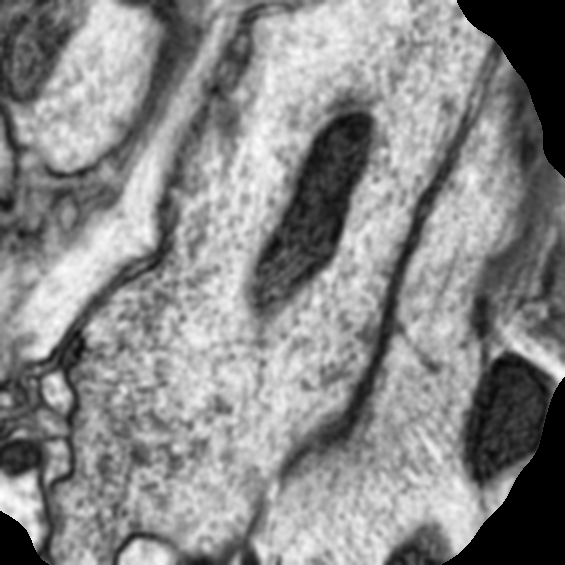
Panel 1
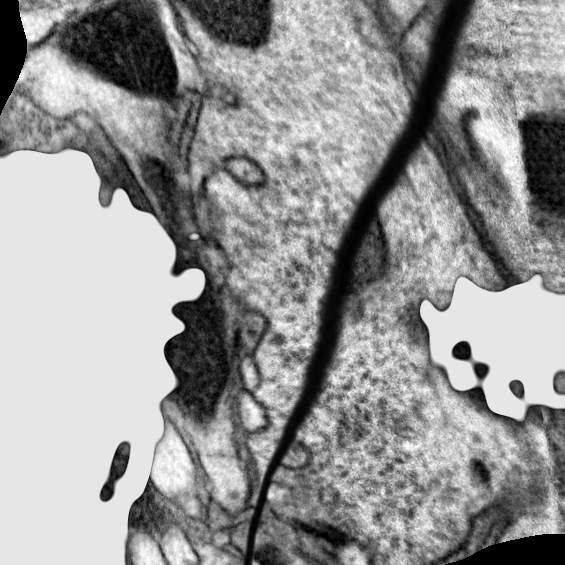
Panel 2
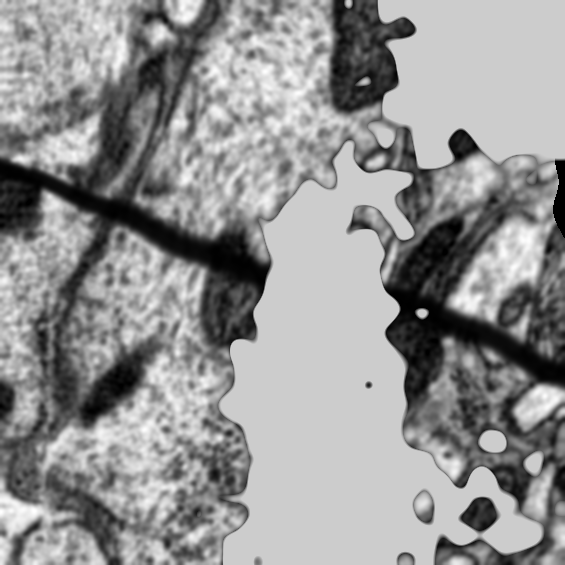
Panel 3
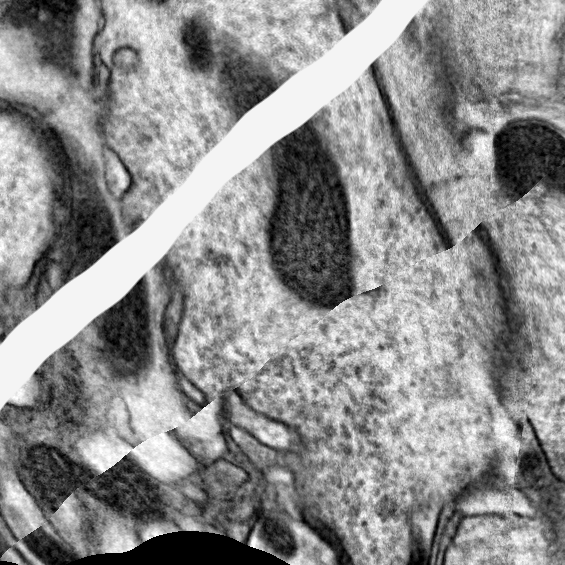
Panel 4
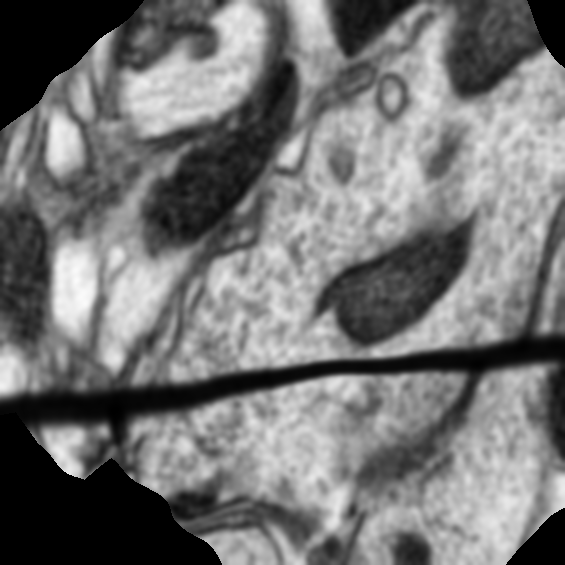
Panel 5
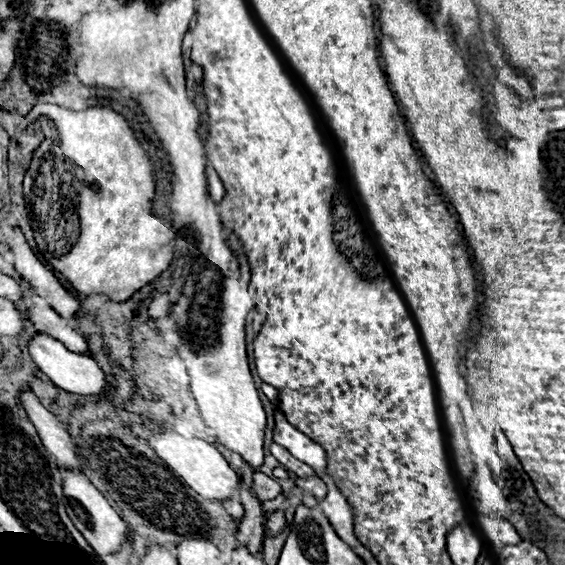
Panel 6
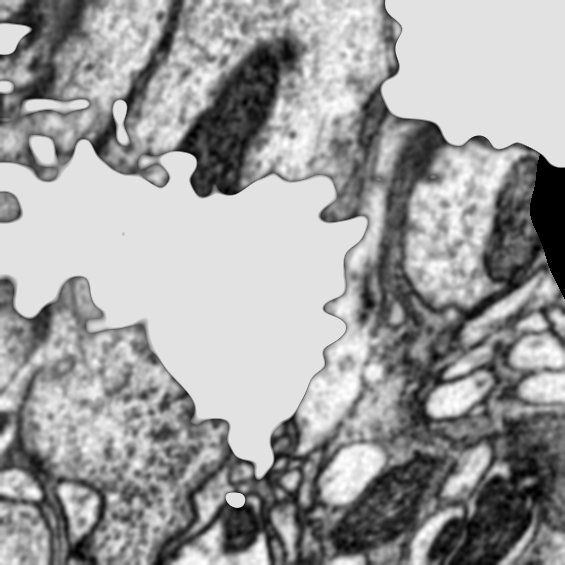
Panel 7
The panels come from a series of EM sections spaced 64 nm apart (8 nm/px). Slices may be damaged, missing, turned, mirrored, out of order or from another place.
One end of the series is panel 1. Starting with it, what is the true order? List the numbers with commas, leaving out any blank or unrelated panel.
1, 7, 6, 4, 5, 3, 2

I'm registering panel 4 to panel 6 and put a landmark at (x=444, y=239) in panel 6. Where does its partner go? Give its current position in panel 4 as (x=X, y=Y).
(x=428, y=243)

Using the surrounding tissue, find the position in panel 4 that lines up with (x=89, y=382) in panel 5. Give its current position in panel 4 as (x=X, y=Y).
(x=217, y=480)

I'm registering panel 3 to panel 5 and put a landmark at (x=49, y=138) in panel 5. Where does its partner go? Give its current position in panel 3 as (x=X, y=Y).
(x=544, y=414)

